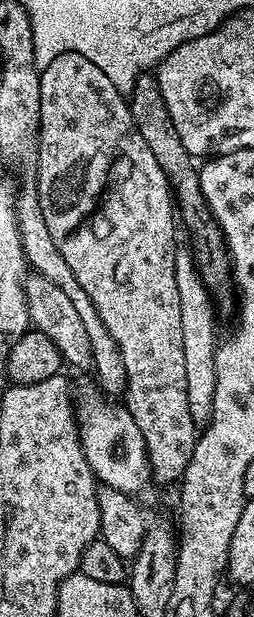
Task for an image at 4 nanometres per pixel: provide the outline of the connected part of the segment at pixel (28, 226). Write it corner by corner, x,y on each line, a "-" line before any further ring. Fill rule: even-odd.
28,183
24,190
22,188
19,190
16,198
16,218
20,224
24,253
28,257
29,266
37,274
50,279
50,283
54,283
54,287
66,291
66,295
70,298
70,303
74,303
74,308
78,311
82,323
86,323
86,335
90,335
92,365
94,370
96,369
97,378
95,377
95,380
100,389
108,395
123,394
128,384
126,383
126,363
122,363
122,351
118,347
118,343
114,343
114,335
110,335
102,315
98,315
98,307
94,307
90,295
86,295
86,291
82,289
82,283
78,283
78,279
74,277
70,263
66,263
66,259
62,257
62,251
58,251
58,247
54,243
54,235
50,235
50,227
46,227
46,219
42,215
40,196
36,194
35,184

